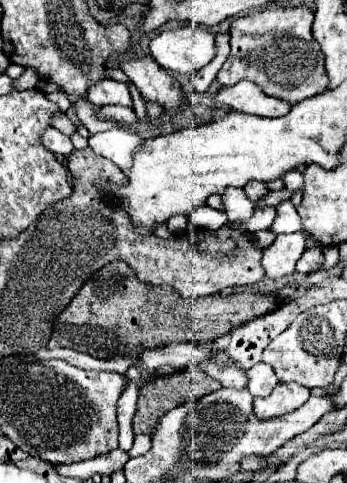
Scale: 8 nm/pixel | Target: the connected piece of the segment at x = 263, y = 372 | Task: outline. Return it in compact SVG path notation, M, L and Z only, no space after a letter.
M257 363L251 369L247 369L247 389L253 397L267 397L271 393L271 389L279 383L277 375L273 373L273 367L265 365L265 363Z

